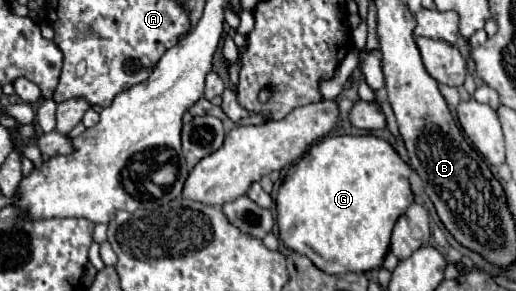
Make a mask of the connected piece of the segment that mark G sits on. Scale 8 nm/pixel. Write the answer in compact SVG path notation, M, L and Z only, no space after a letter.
M330 136L316 142L298 164L294 164L276 196L278 238L302 256L308 256L316 268L326 274L368 272L380 268L390 246L390 234L398 216L414 202L410 190L410 166L398 152L376 136Z

